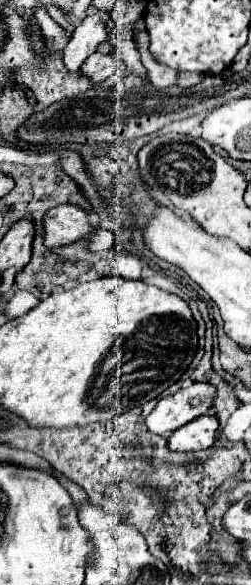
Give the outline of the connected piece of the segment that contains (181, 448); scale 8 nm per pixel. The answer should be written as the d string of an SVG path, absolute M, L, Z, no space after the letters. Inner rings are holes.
M213 414L199 416L169 436L169 448L175 452L197 452L213 446L219 420Z

